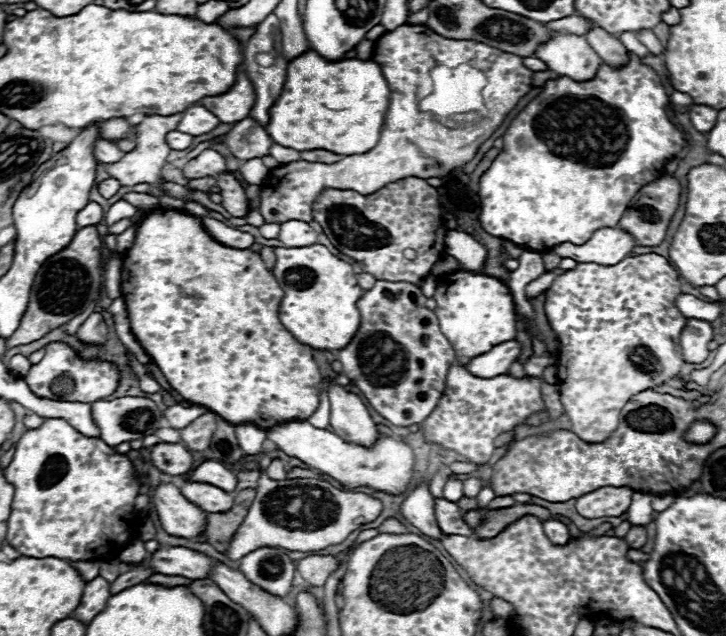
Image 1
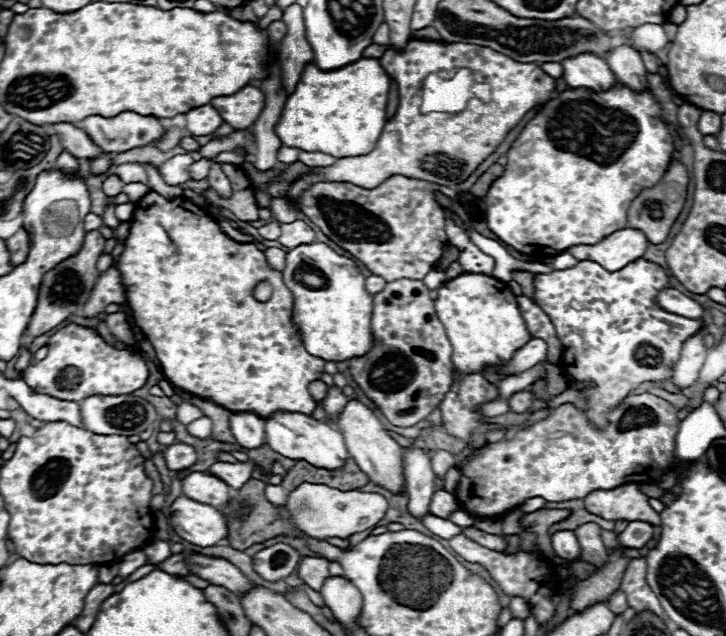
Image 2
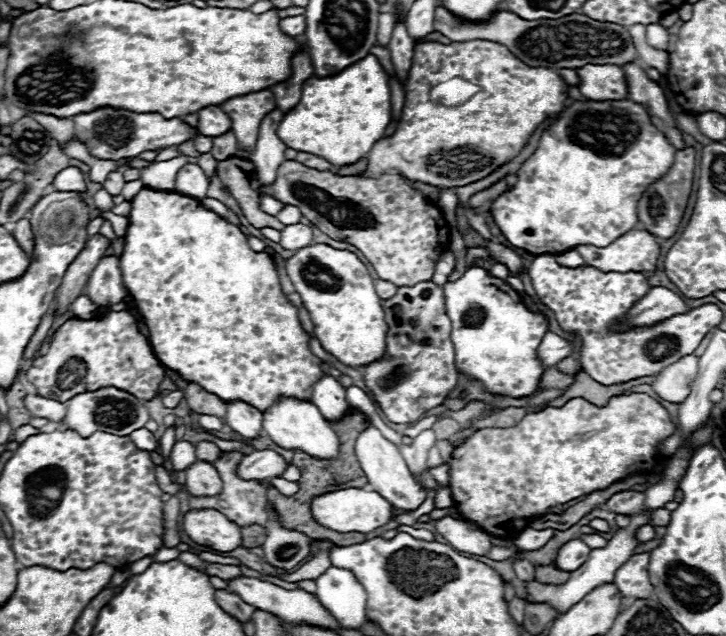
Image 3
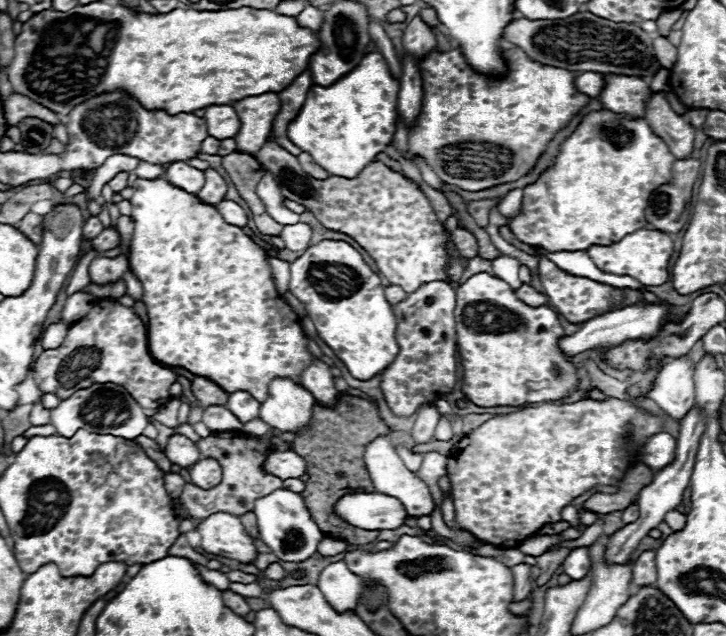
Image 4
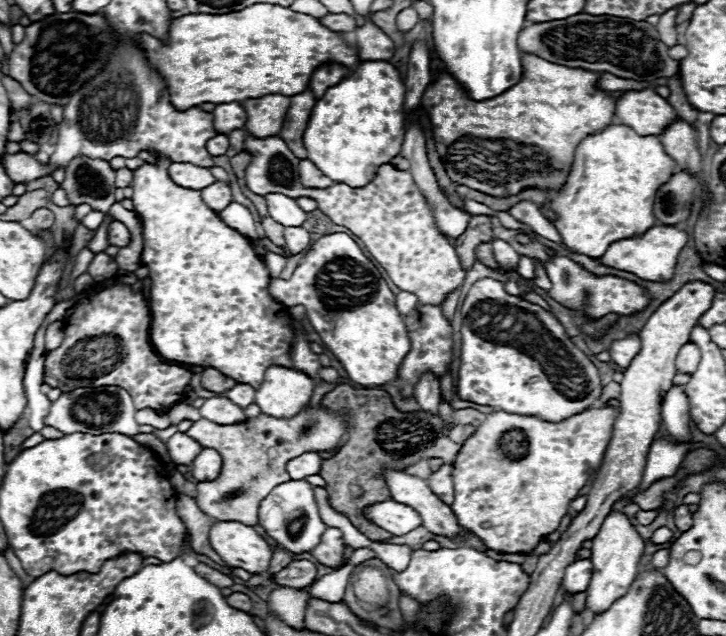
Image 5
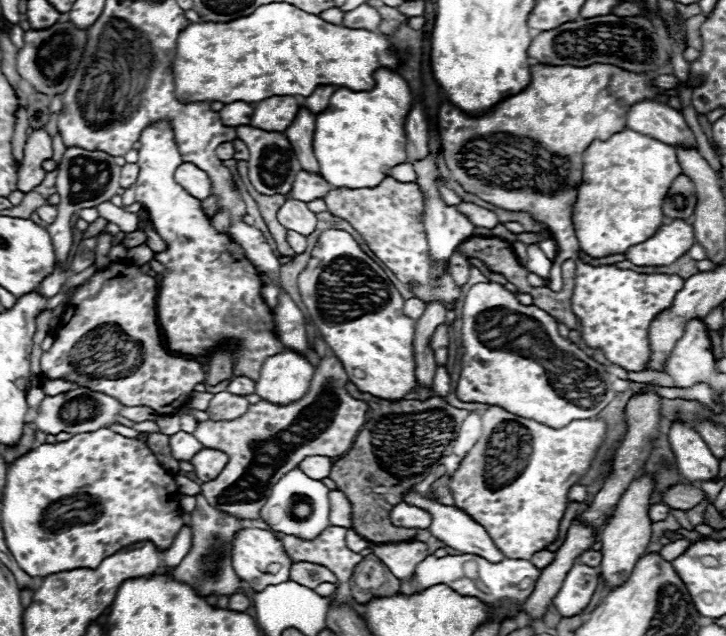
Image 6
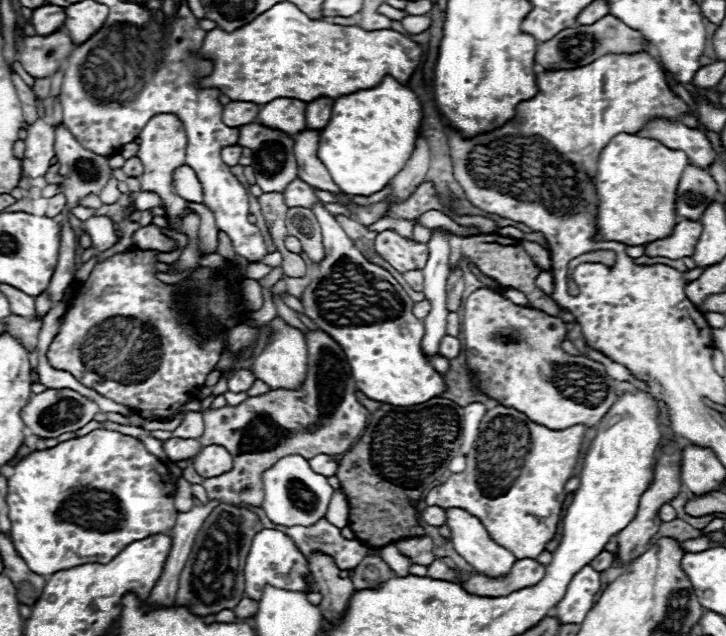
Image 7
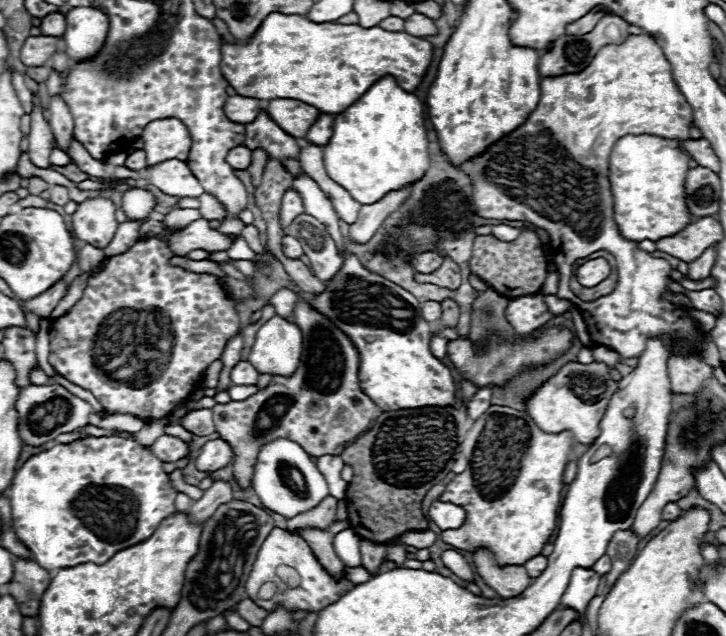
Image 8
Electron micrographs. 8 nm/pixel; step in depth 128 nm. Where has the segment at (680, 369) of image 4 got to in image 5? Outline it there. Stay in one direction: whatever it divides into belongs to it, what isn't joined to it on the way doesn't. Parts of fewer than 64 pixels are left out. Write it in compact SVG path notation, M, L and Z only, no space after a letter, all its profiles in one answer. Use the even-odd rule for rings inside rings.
M672 386L662 400L662 422L676 442L690 440L690 402L682 386Z

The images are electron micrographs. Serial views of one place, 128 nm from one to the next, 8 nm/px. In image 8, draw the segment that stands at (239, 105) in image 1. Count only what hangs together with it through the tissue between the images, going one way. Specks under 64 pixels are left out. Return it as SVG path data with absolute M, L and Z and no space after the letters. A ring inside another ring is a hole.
M276 98L270 100L266 114L284 130L290 132L294 138L304 138L308 134L308 128L318 118L320 110L316 110L310 104L304 104L300 100L292 98Z

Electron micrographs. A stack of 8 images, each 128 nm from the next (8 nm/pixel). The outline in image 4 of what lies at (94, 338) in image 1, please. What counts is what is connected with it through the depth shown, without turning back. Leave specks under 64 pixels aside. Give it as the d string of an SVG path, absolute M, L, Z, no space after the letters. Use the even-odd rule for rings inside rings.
M124 254L116 256L116 258L104 258L104 256L96 256L90 264L90 280L92 284L98 286L106 286L106 284L114 284L118 282L124 272L128 270L128 260Z

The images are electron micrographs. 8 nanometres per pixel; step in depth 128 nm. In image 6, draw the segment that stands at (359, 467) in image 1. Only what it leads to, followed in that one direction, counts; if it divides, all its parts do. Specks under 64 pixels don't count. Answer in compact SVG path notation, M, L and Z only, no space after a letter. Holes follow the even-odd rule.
M286 350L266 358L254 392L262 400L270 400L270 404L292 404L310 390L312 378L314 368L310 362L304 356Z

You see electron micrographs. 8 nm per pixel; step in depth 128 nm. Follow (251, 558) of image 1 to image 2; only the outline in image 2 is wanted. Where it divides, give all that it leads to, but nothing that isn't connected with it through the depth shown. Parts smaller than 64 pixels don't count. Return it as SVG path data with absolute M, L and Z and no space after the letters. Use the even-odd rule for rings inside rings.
M274 544L254 554L254 572L268 582L278 582L288 578L300 564L302 556L288 544Z

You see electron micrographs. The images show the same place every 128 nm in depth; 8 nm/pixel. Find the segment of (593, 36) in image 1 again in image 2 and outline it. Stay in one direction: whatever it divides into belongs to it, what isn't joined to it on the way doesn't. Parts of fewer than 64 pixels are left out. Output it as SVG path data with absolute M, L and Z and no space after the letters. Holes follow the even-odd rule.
M616 46L604 58L610 64L610 70L614 72L618 82L622 82L634 90L644 90L648 86L646 68L642 64L640 54L634 48Z

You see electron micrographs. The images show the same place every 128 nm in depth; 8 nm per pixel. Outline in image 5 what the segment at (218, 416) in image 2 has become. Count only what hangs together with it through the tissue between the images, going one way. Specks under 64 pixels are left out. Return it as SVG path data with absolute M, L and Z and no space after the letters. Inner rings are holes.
M206 368L206 370L202 372L202 380L200 380L200 384L202 384L204 390L222 396L222 394L226 394L236 382L234 382L232 378L228 378L228 376L216 372L216 370L208 370L208 368Z

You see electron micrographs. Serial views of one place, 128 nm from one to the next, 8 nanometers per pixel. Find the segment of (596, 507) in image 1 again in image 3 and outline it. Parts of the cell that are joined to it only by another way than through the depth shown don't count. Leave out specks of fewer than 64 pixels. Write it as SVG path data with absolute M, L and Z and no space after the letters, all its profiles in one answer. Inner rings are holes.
M624 490L614 494L610 500L604 502L604 508L614 512L614 514L626 514L626 516L636 516L644 510L644 492L634 492L634 490ZM658 508L650 514L650 524L654 524L654 528L656 526L668 526L668 522L670 522L670 512L664 508Z

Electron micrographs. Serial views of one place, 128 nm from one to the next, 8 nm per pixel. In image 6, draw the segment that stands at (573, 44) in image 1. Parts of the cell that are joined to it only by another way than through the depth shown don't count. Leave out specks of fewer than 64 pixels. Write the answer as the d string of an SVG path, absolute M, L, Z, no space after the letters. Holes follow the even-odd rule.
M642 100L632 104L626 112L626 128L644 136L652 136L670 146L678 142L696 146L694 134L684 116L660 100Z

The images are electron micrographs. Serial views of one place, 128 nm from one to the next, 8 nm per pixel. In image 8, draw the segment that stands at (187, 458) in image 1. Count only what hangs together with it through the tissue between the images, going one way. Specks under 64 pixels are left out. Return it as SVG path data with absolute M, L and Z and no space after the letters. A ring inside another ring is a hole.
M160 436L154 444L152 444L152 452L156 458L160 458L162 462L176 462L182 460L190 454L190 446L174 436Z

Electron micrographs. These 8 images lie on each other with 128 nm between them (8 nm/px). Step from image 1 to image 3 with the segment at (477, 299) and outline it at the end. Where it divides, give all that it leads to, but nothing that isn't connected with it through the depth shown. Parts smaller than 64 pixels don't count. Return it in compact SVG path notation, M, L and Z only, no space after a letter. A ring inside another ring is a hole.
M476 266L468 268L462 274L462 278L444 284L444 300L446 300L444 302L446 316L450 316L450 320L452 320L450 340L454 344L458 372L466 374L466 376L474 376L492 394L502 394L502 396L510 396L510 398L520 398L520 396L532 394L536 390L536 384L544 370L544 366L536 358L536 348L548 330L546 318L540 314L532 314L524 306L522 296L516 290L512 290L506 280L494 278L490 272L486 272L484 268L476 268Z

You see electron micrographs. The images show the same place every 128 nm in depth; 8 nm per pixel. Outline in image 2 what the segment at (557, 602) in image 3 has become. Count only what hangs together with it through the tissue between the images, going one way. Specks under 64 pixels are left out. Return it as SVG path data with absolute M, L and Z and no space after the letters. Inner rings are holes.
M620 590L614 592L614 594L610 596L608 606L610 606L610 610L612 610L614 614L622 614L622 612L628 608L628 604L626 604L626 596L624 596Z

